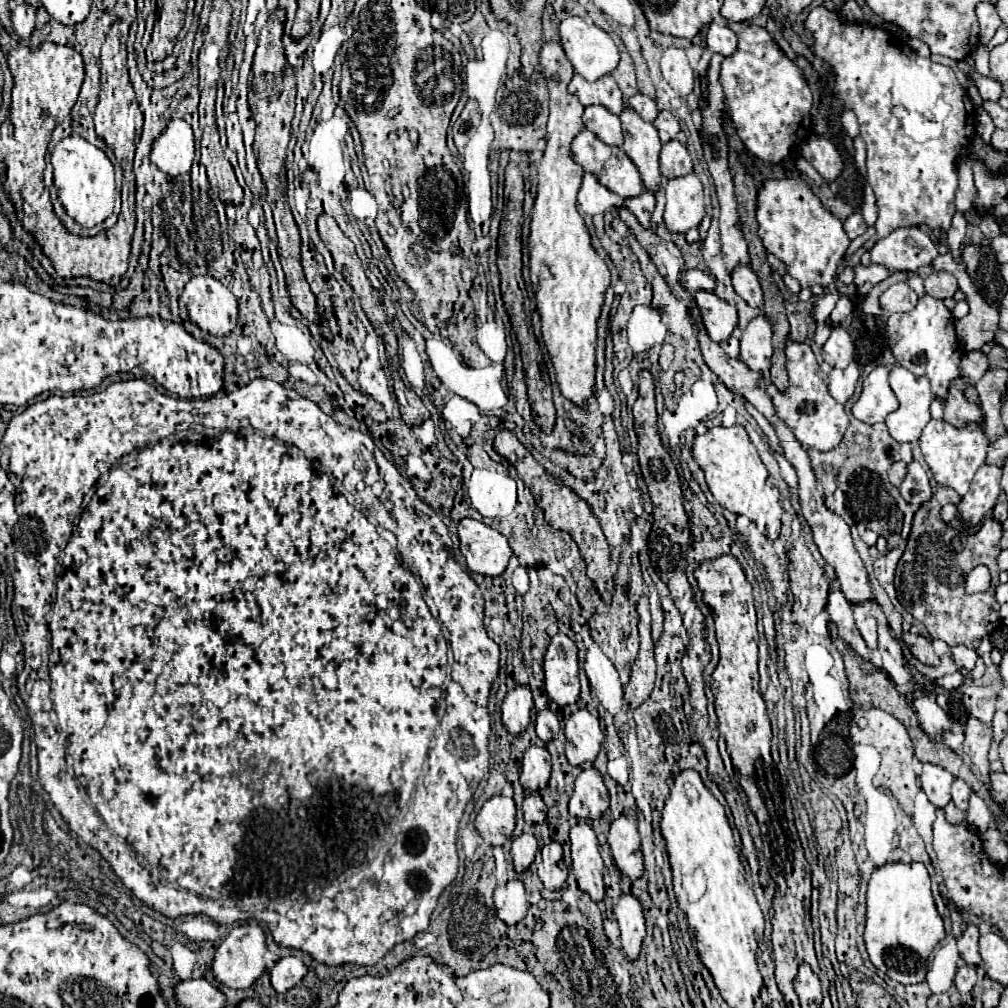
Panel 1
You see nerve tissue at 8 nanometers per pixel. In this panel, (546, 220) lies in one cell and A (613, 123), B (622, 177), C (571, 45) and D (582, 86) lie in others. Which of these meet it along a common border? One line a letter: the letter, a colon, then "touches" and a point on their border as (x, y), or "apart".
A: touches (582, 118)
B: touches (571, 152)
C: touches (567, 56)
D: touches (573, 94)

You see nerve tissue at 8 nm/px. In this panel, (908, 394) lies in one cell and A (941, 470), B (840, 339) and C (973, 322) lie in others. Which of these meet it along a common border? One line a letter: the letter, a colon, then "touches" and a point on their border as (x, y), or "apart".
A: touches (923, 429)
B: apart
C: apart

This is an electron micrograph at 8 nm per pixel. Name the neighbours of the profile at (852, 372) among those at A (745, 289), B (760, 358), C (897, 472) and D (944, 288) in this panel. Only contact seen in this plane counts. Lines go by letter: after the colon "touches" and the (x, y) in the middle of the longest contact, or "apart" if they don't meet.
A: apart
B: apart
C: apart
D: apart

